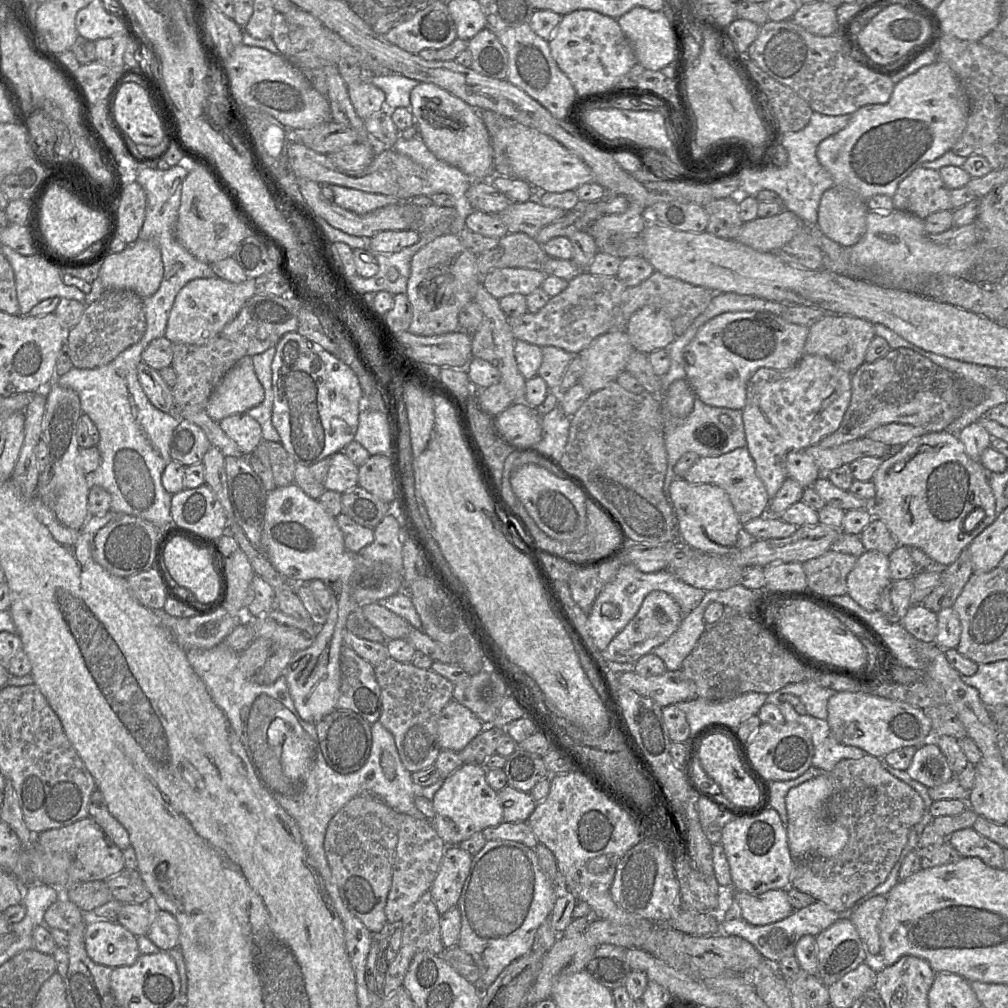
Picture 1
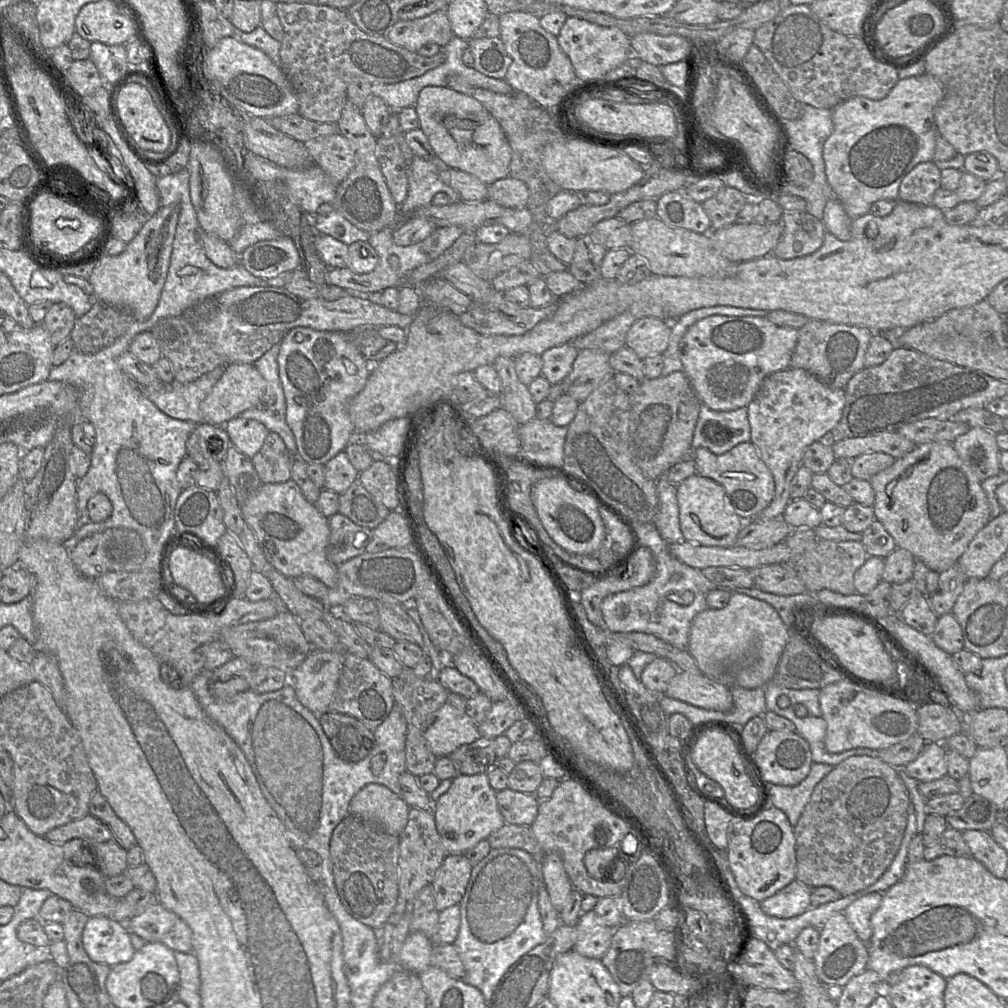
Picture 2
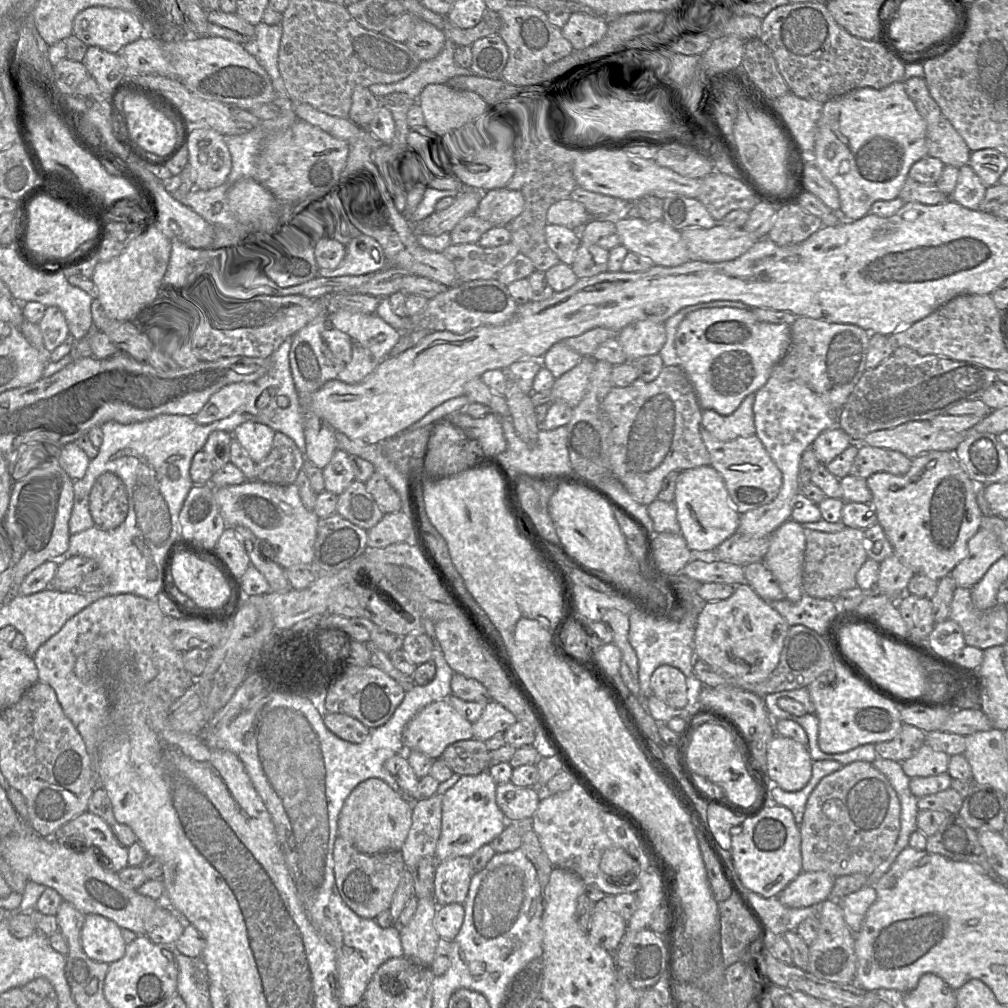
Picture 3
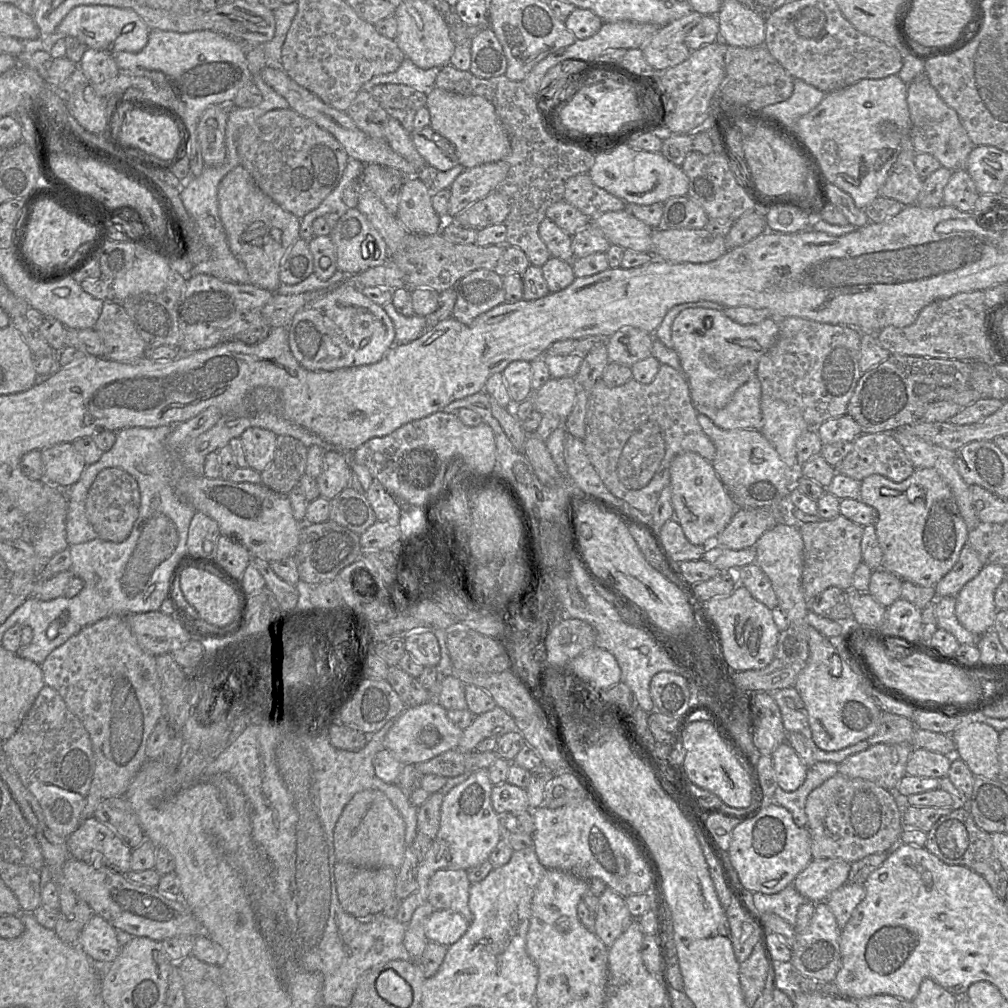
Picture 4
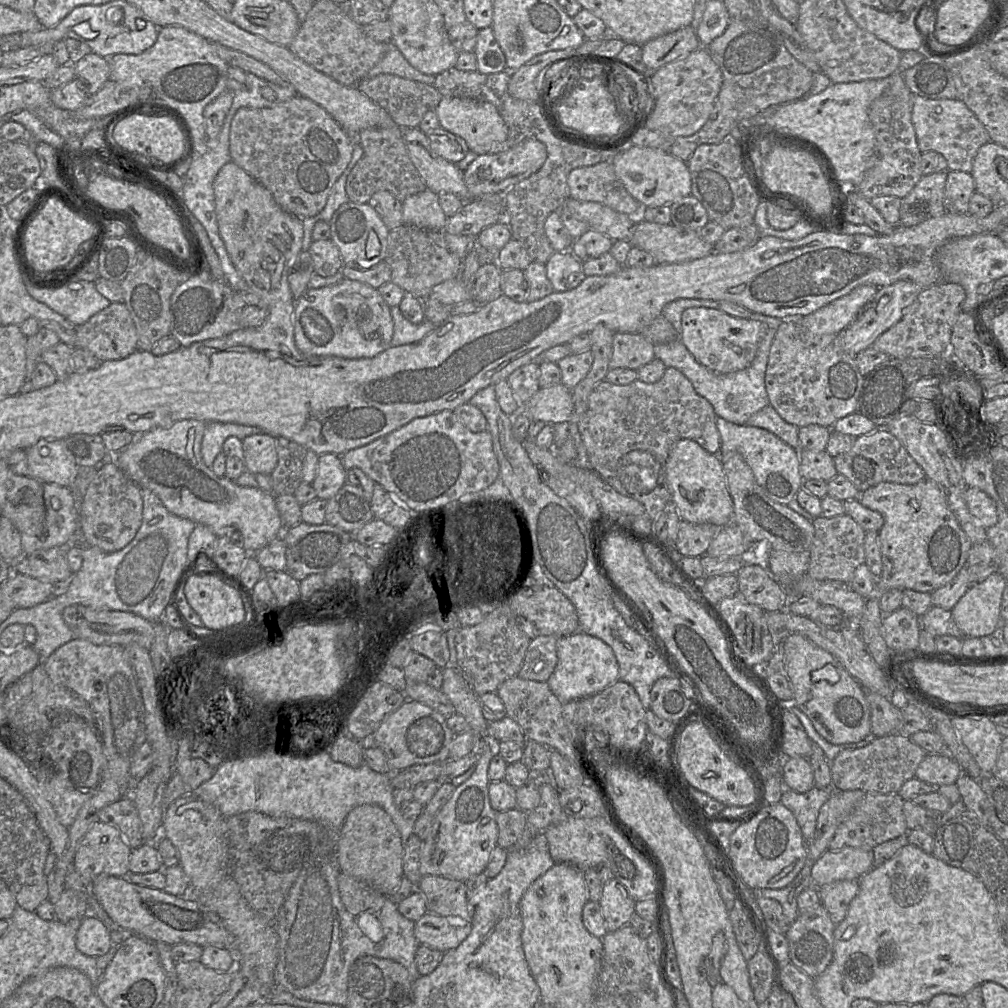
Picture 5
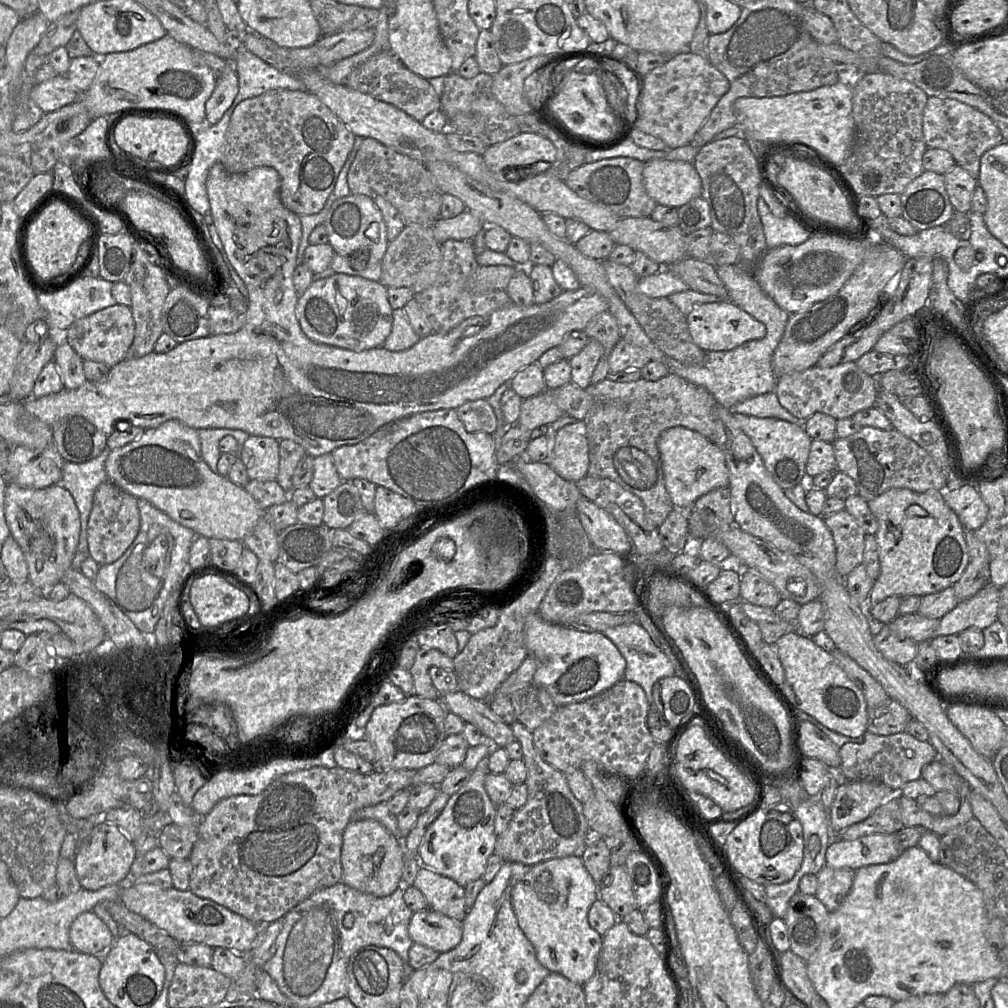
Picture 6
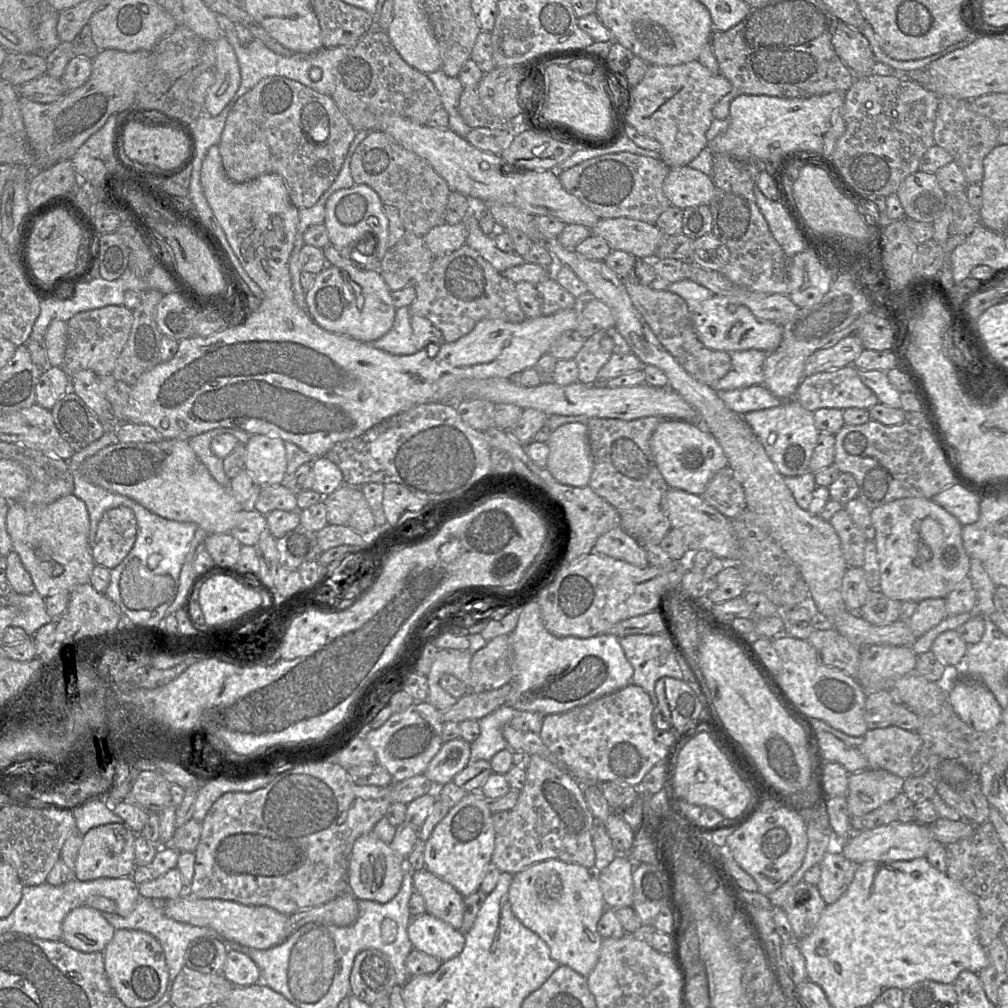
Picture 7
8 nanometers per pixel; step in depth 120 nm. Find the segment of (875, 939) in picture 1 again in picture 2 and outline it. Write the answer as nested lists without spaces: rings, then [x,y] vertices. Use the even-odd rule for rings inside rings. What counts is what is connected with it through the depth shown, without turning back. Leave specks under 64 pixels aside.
[[[872,892],[851,903],[843,912],[860,940],[865,943],[871,940],[873,934],[871,917],[880,907],[883,897],[882,892]]]

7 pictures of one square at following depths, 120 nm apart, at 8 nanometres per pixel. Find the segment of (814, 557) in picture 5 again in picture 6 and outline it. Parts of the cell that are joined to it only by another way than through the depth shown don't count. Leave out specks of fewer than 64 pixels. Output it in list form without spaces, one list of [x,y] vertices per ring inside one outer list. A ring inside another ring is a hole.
[[[845,509],[821,517],[824,518],[834,539],[835,569],[841,577],[845,578],[856,566],[863,563],[867,534],[858,521]]]

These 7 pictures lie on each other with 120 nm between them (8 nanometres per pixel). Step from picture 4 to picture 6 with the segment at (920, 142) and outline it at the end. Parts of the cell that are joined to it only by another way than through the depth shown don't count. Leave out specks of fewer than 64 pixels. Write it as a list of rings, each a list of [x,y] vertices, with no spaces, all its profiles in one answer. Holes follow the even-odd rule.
[[[928,97],[923,111],[922,131],[928,148],[948,151],[956,165],[975,179],[979,177],[982,155],[1003,141],[999,129],[988,116],[951,98]]]

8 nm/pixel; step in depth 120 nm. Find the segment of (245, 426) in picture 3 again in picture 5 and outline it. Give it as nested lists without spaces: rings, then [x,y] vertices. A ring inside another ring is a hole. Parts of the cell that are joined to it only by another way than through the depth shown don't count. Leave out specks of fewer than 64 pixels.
[[[254,434],[242,440],[245,470],[270,475],[278,461],[276,438],[268,434]]]

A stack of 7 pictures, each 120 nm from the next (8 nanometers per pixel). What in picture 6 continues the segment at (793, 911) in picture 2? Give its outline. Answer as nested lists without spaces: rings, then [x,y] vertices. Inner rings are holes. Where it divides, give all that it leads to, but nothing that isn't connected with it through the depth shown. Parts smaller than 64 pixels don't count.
[[[874,833],[854,840],[837,838],[825,853],[825,865],[857,870],[866,865],[884,864],[900,853],[897,833]]]

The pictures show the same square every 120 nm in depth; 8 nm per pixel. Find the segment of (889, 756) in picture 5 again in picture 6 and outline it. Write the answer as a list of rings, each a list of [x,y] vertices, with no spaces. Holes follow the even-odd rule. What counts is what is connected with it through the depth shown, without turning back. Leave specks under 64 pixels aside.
[[[866,731],[864,733],[864,737],[865,739],[862,743],[849,742],[840,747],[839,755],[841,758],[841,763],[838,770],[834,771],[839,775],[839,777],[841,777],[842,780],[880,781],[890,786],[895,791],[895,795],[902,795],[902,786],[909,781],[919,779],[921,777],[924,767],[936,758],[938,758],[937,751],[929,740],[918,740],[906,731],[889,735],[879,735]]]

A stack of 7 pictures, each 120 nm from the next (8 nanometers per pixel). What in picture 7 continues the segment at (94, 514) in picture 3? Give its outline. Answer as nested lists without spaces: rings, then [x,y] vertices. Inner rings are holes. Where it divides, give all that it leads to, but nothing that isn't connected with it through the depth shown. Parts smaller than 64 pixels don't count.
[[[119,506],[107,510],[98,523],[92,556],[96,565],[108,569],[118,566],[131,551],[137,535],[134,512]]]

